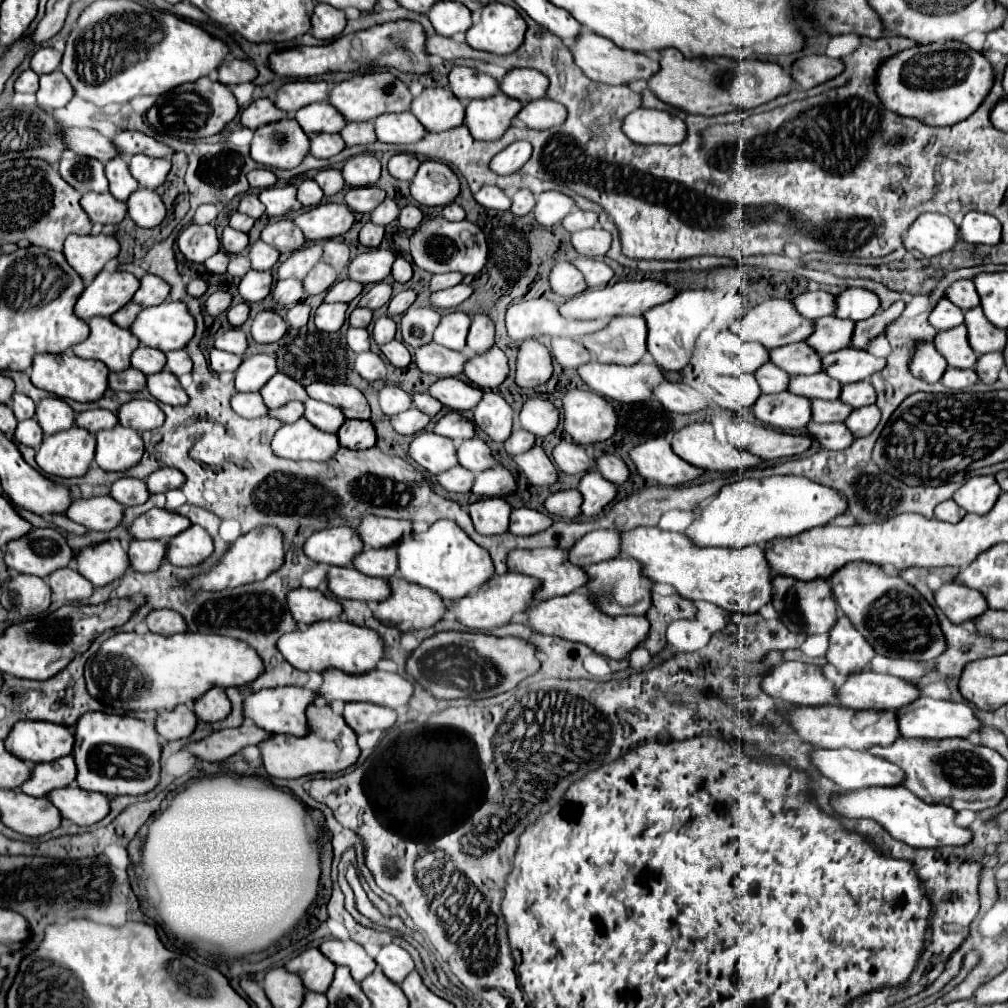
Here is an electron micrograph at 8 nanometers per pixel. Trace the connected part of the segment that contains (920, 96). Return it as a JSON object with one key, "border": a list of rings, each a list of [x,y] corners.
{"border":[[[934,42],[888,58],[878,68],[876,94],[896,114],[914,116],[934,126],[950,126],[968,118],[980,106],[992,82],[992,66],[980,52],[970,50],[962,42]]]}

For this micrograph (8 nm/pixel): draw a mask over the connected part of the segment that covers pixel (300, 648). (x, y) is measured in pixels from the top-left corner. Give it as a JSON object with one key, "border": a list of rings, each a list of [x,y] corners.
{"border":[[[322,620],[308,624],[306,628],[296,628],[284,634],[276,642],[282,656],[298,670],[322,672],[328,666],[344,670],[348,674],[364,674],[376,668],[376,662],[384,658],[384,648],[380,636],[370,628],[360,628],[344,620]]]}

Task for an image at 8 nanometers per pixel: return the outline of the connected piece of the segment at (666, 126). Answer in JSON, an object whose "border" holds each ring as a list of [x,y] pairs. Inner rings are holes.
{"border":[[[638,108],[624,118],[622,132],[636,144],[678,144],[686,136],[686,126],[668,112]]]}

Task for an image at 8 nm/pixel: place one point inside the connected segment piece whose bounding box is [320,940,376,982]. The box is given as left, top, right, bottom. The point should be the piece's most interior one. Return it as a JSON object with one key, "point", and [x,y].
{"point":[349,953]}

